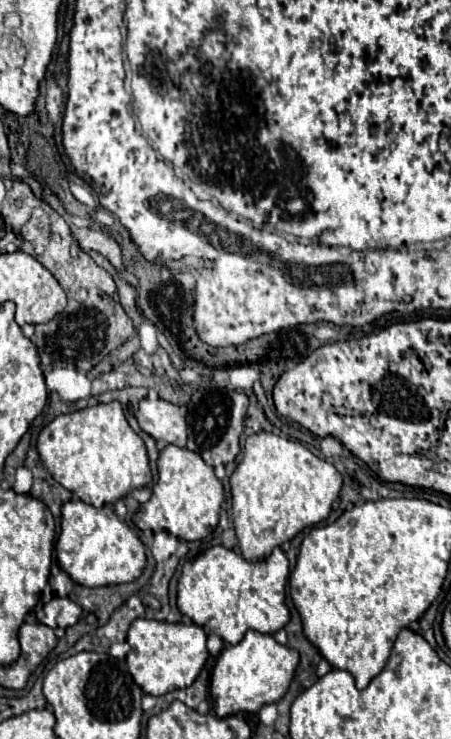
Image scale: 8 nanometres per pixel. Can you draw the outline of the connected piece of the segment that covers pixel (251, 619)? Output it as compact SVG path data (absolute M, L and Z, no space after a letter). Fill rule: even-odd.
M216 545L206 549L194 561L184 563L178 581L178 607L196 625L230 645L242 641L248 629L276 633L290 621L290 611L284 601L288 573L290 565L280 547L276 547L270 557L250 563L232 549Z

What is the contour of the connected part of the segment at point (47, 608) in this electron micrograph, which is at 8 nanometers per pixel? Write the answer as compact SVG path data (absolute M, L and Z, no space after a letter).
M54 597L36 611L37 620L52 629L66 629L80 619L82 609L68 597Z

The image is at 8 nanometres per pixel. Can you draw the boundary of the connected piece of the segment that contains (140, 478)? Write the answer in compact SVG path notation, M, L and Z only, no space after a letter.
M118 401L58 415L40 431L38 453L54 481L94 507L112 505L152 481L144 441L128 425Z

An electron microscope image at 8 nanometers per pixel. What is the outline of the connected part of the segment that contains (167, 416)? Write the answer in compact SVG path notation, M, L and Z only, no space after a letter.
M142 399L136 419L138 425L154 439L186 447L186 421L176 405L164 399Z

